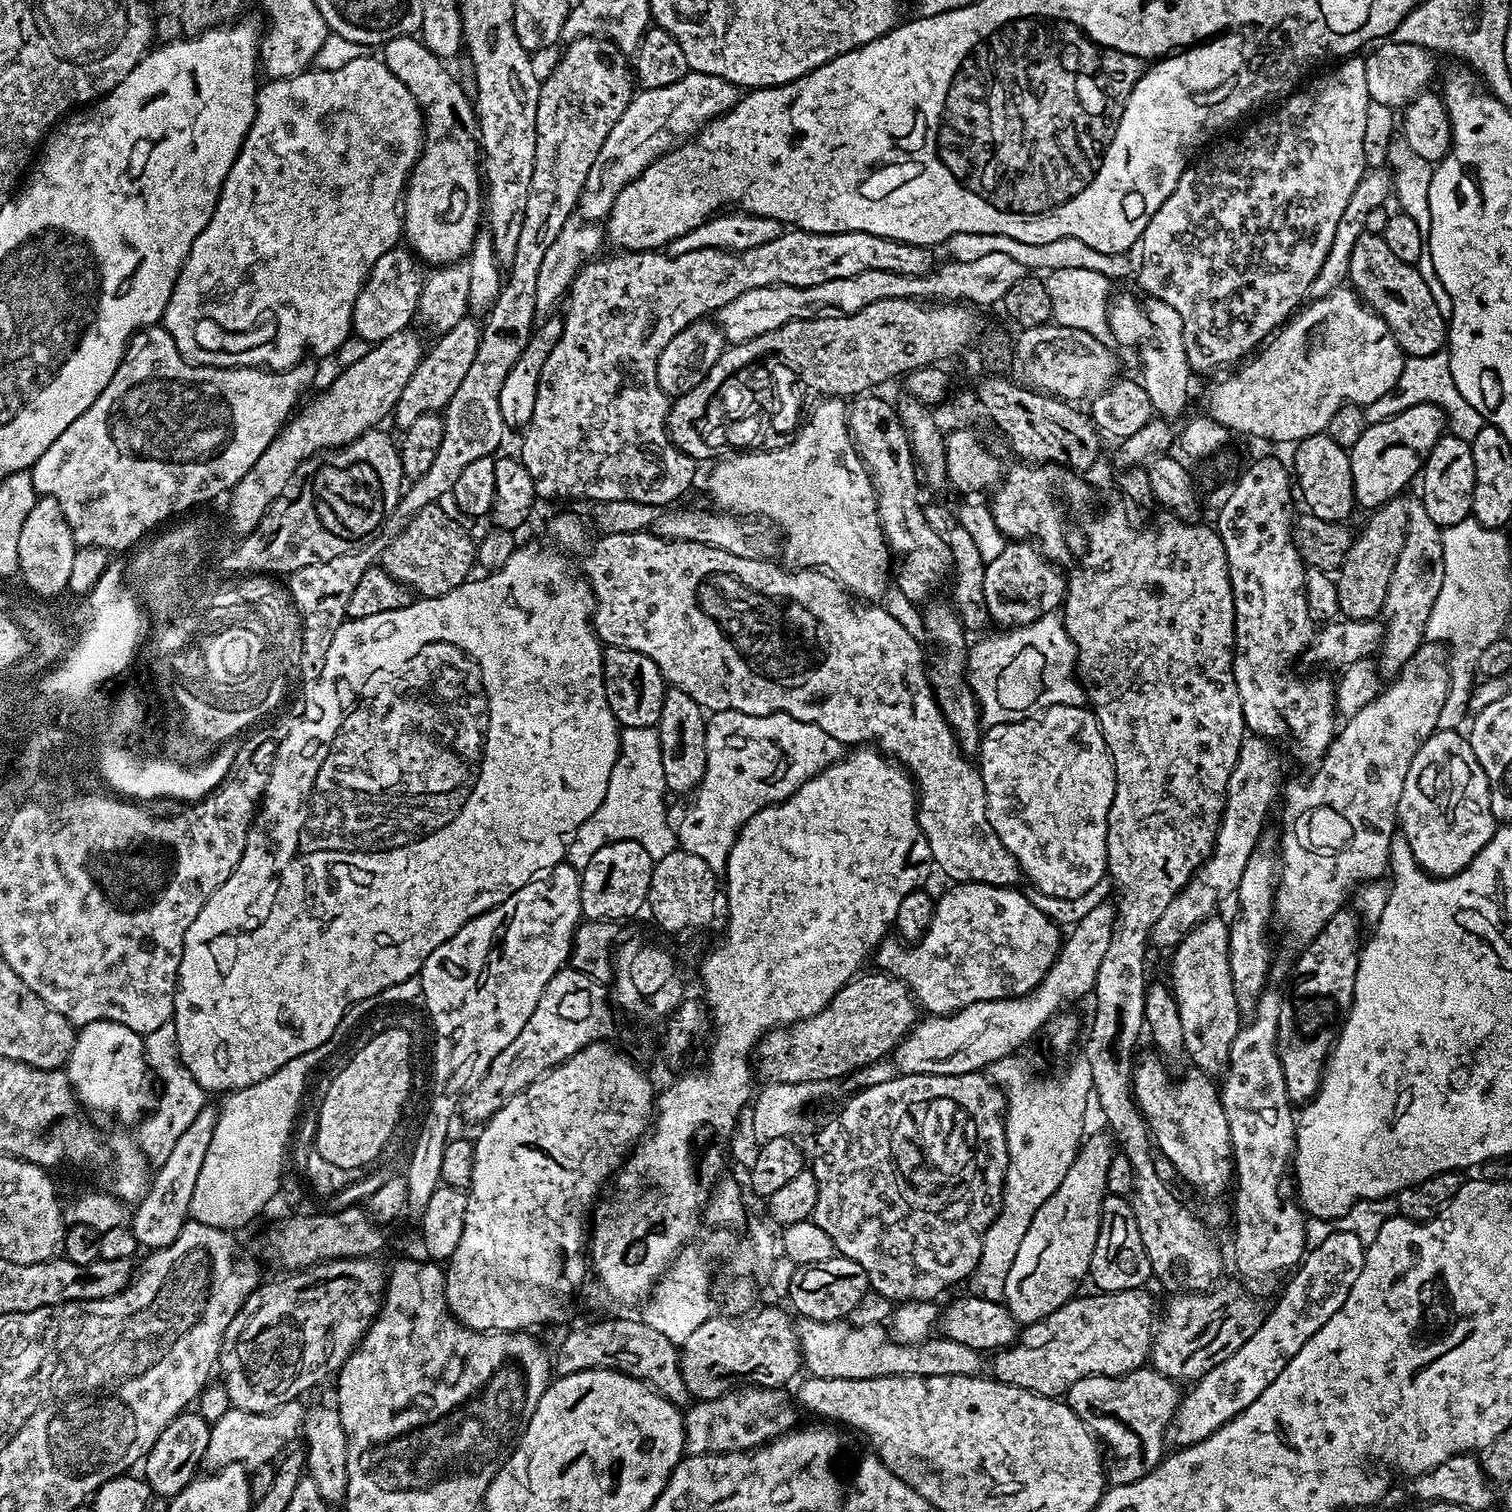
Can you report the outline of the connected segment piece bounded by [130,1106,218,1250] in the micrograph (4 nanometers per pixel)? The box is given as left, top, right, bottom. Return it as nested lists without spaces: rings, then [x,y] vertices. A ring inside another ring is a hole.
[[[205,1106],[186,1126],[186,1131],[178,1137],[174,1150],[155,1169],[148,1185],[148,1192],[135,1205],[130,1216],[130,1227],[137,1245],[144,1250],[155,1250],[170,1246],[174,1238],[182,1230],[182,1226],[188,1223],[190,1217],[190,1198],[194,1194],[194,1185],[198,1183],[198,1170],[202,1170],[202,1162],[206,1158],[206,1150],[210,1148],[210,1138],[216,1125],[217,1109]]]

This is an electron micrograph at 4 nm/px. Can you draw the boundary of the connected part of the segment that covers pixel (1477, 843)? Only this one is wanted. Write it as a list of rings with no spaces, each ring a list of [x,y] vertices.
[[[1437,729],[1423,743],[1410,770],[1406,770],[1406,782],[1402,786],[1402,798],[1398,802],[1398,828],[1402,840],[1410,846],[1418,866],[1429,876],[1456,876],[1490,842],[1498,827],[1496,815],[1490,806],[1490,786],[1482,766],[1474,755],[1467,737],[1458,730]]]

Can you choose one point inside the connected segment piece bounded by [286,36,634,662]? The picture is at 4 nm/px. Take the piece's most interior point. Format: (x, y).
(589, 88)

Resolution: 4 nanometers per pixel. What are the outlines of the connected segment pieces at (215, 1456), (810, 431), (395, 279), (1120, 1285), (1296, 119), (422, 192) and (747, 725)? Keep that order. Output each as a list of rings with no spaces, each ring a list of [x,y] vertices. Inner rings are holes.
[[[291,1400],[269,1412],[247,1412],[229,1407],[228,1412],[222,1414],[222,1418],[211,1421],[209,1445],[202,1461],[203,1467],[215,1470],[240,1464],[251,1470],[263,1464],[272,1464],[289,1447],[287,1444],[295,1436],[297,1439],[301,1435],[306,1411],[301,1406],[300,1400]]]
[[[824,398],[811,409],[811,412],[807,419],[803,421],[805,424],[801,426],[800,433],[796,437],[793,435],[785,448],[744,450],[739,454],[729,455],[732,457],[729,460],[722,461],[721,464],[713,463],[711,465],[711,467],[713,466],[712,473],[708,476],[708,496],[716,503],[713,505],[725,514],[735,514],[741,518],[763,518],[765,521],[775,525],[779,535],[782,537],[782,556],[784,552],[785,561],[783,560],[783,563],[785,565],[791,566],[796,570],[823,570],[829,576],[835,576],[837,582],[843,588],[847,588],[853,597],[859,598],[864,602],[872,602],[877,599],[875,596],[880,596],[887,590],[888,584],[890,588],[890,568],[888,572],[890,549],[888,541],[884,538],[884,531],[880,528],[880,511],[876,501],[876,486],[872,482],[868,469],[864,467],[862,458],[856,452],[856,447],[852,445],[852,436],[848,432],[845,401],[840,398]]]
[[[404,246],[392,248],[386,254],[382,254],[378,262],[374,262],[352,307],[352,332],[355,336],[371,346],[405,331],[411,325],[408,323],[414,320],[420,301],[422,272],[420,276],[419,267],[421,268],[421,265],[417,257]]]
[[[1112,1193],[1105,1195],[1100,1211],[1098,1240],[1095,1242],[1090,1260],[1089,1281],[1097,1291],[1121,1292],[1126,1289],[1141,1289],[1144,1282],[1151,1279],[1152,1267],[1142,1246],[1137,1220],[1134,1218],[1131,1201],[1125,1196]]]
[[[1353,54],[1341,59],[1332,67],[1336,66],[1337,68],[1332,68],[1329,72],[1321,71],[1319,73],[1321,76],[1317,80],[1309,79],[1308,88],[1301,87],[1293,92],[1281,103],[1284,105],[1274,109],[1269,116],[1254,121],[1249,128],[1242,129],[1237,136],[1232,136],[1221,144],[1213,143],[1203,155],[1196,158],[1201,158],[1201,160],[1193,159],[1184,169],[1182,178],[1178,178],[1178,186],[1174,194],[1170,194],[1170,198],[1162,202],[1158,214],[1154,214],[1154,218],[1150,218],[1150,226],[1146,226],[1138,245],[1142,250],[1142,262],[1138,269],[1140,284],[1149,292],[1147,294],[1149,297],[1166,302],[1166,306],[1174,306],[1174,310],[1178,310],[1182,318],[1186,358],[1190,362],[1193,373],[1212,372],[1223,364],[1235,365],[1243,361],[1253,350],[1259,349],[1305,303],[1310,290],[1310,282],[1318,278],[1318,270],[1322,270],[1326,262],[1326,254],[1330,254],[1330,242],[1334,239],[1334,229],[1338,227],[1338,222],[1346,211],[1350,194],[1354,194],[1358,182],[1366,171],[1363,160],[1363,140],[1366,138],[1369,103],[1365,57]]]
[[[399,36],[382,48],[384,65],[414,94],[424,114],[424,146],[420,157],[408,175],[408,186],[402,197],[402,236],[407,247],[425,265],[443,266],[463,261],[475,242],[477,229],[482,224],[482,172],[478,167],[478,129],[473,101],[460,89],[460,81],[447,72],[440,57],[434,55],[416,36]]]
[[[713,712],[707,721],[706,730],[706,774],[694,793],[696,801],[692,809],[681,818],[676,828],[679,847],[690,854],[698,854],[710,870],[723,873],[728,865],[728,855],[740,828],[764,808],[781,804],[794,795],[809,778],[826,770],[831,764],[843,760],[846,745],[838,738],[830,738],[826,730],[810,722],[802,722],[787,716],[785,712],[769,716],[751,716],[741,712]]]

